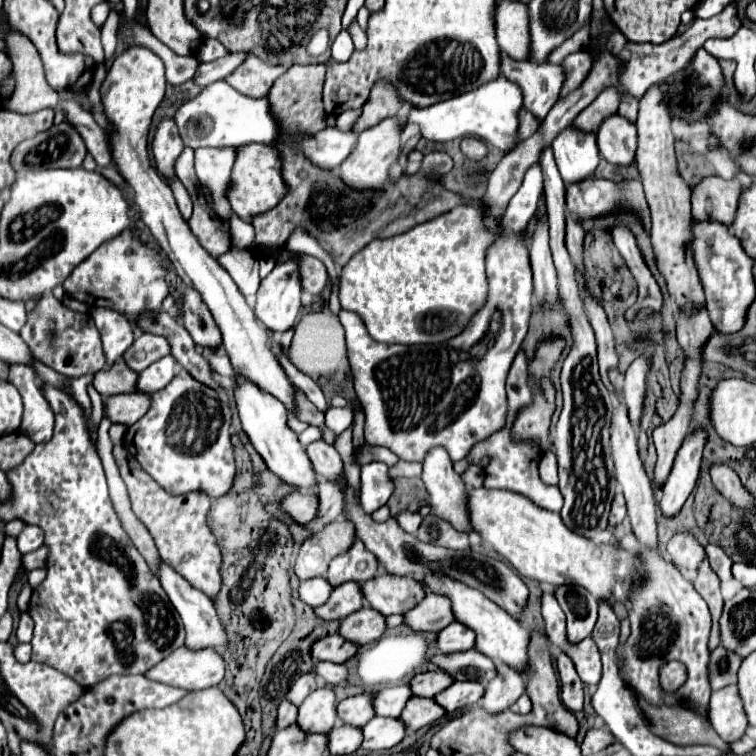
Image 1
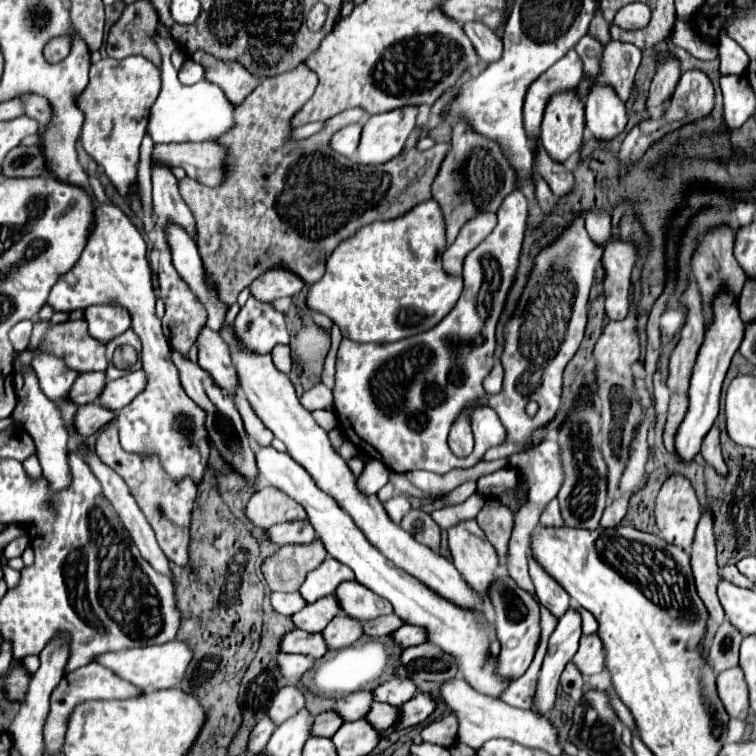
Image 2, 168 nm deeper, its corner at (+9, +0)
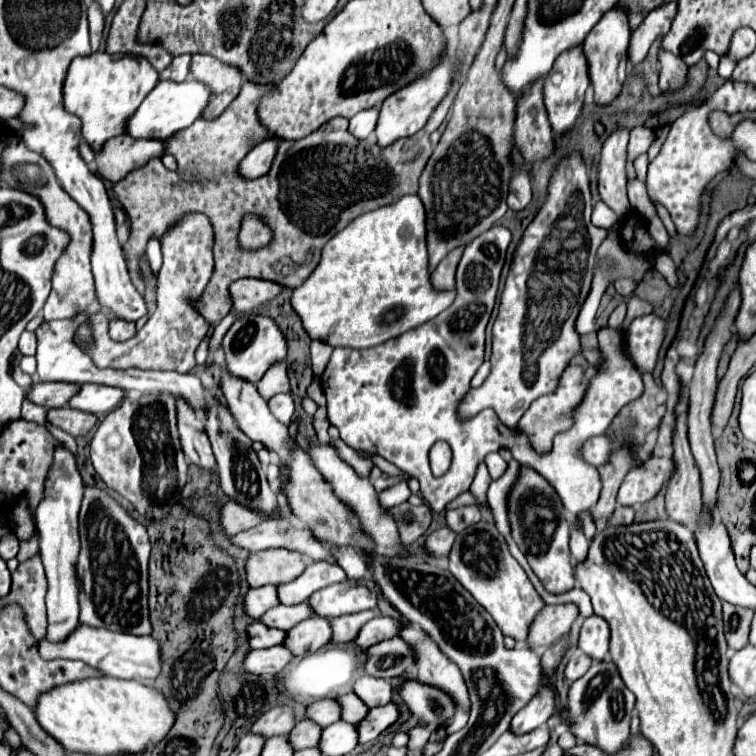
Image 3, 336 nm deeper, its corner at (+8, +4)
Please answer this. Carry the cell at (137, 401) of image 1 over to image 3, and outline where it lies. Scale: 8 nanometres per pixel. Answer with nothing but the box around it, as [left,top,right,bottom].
[47,407,97,437]

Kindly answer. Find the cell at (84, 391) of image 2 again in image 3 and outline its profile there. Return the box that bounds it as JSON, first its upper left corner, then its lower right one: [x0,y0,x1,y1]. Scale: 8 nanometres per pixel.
[33,381,77,409]

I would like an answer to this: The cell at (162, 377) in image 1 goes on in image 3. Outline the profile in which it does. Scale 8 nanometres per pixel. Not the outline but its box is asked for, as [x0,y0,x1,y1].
[69,383,123,417]

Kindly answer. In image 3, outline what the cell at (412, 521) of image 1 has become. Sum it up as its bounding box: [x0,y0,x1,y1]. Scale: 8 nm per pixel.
[379,481,411,509]

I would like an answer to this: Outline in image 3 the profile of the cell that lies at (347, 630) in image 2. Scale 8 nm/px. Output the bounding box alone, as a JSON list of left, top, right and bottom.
[283,615,331,655]

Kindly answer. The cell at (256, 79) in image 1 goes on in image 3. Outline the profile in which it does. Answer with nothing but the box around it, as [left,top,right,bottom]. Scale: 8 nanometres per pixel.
[189,55,245,119]

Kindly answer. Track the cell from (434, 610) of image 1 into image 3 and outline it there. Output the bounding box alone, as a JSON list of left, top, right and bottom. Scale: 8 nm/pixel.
[329,611,379,643]

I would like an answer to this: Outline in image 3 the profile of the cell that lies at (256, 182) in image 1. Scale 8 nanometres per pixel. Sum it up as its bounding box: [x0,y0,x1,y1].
[95,135,163,183]

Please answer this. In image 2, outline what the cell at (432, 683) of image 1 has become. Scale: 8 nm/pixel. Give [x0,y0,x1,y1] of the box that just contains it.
[374,677,416,707]

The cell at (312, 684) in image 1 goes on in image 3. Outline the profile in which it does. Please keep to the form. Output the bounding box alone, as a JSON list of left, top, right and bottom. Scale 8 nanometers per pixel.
[249,705,295,739]

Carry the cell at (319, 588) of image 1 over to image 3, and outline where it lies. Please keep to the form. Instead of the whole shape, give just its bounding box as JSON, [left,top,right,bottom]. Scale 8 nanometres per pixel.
[243,585,279,619]

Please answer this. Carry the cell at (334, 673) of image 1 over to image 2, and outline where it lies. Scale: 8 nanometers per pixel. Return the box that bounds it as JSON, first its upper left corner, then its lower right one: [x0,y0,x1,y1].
[278,653,314,683]

